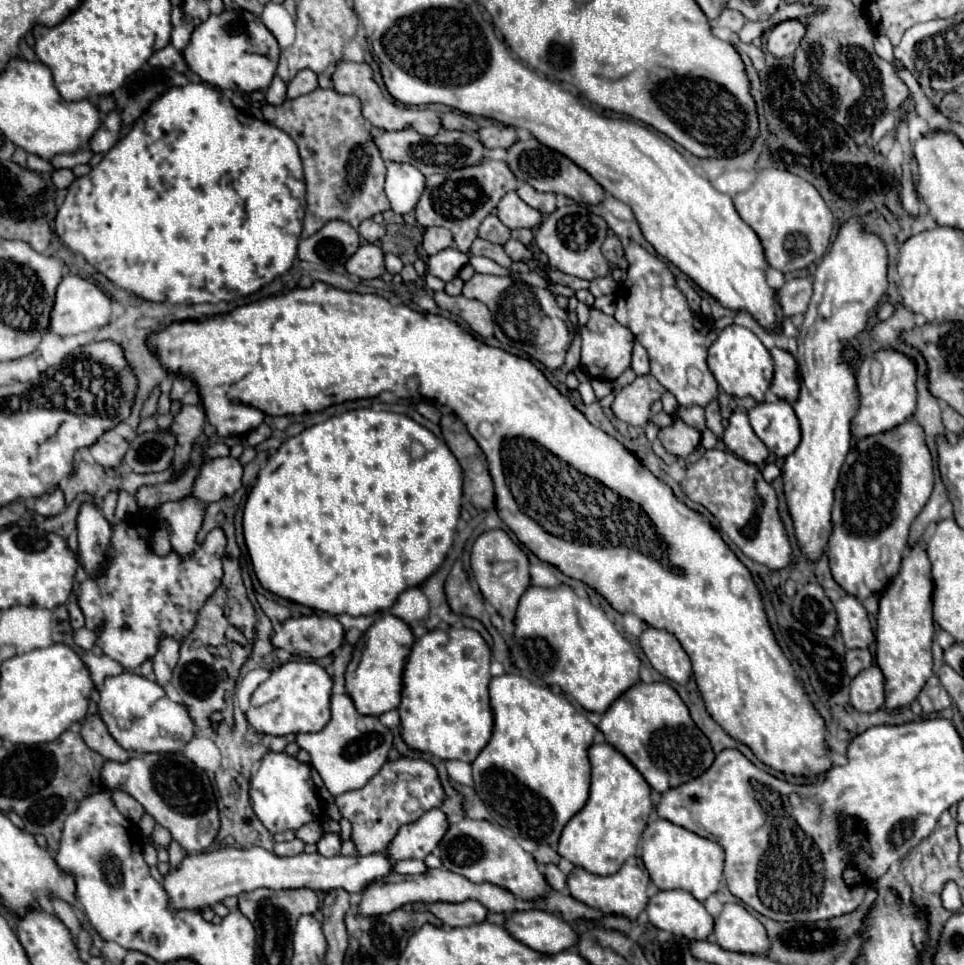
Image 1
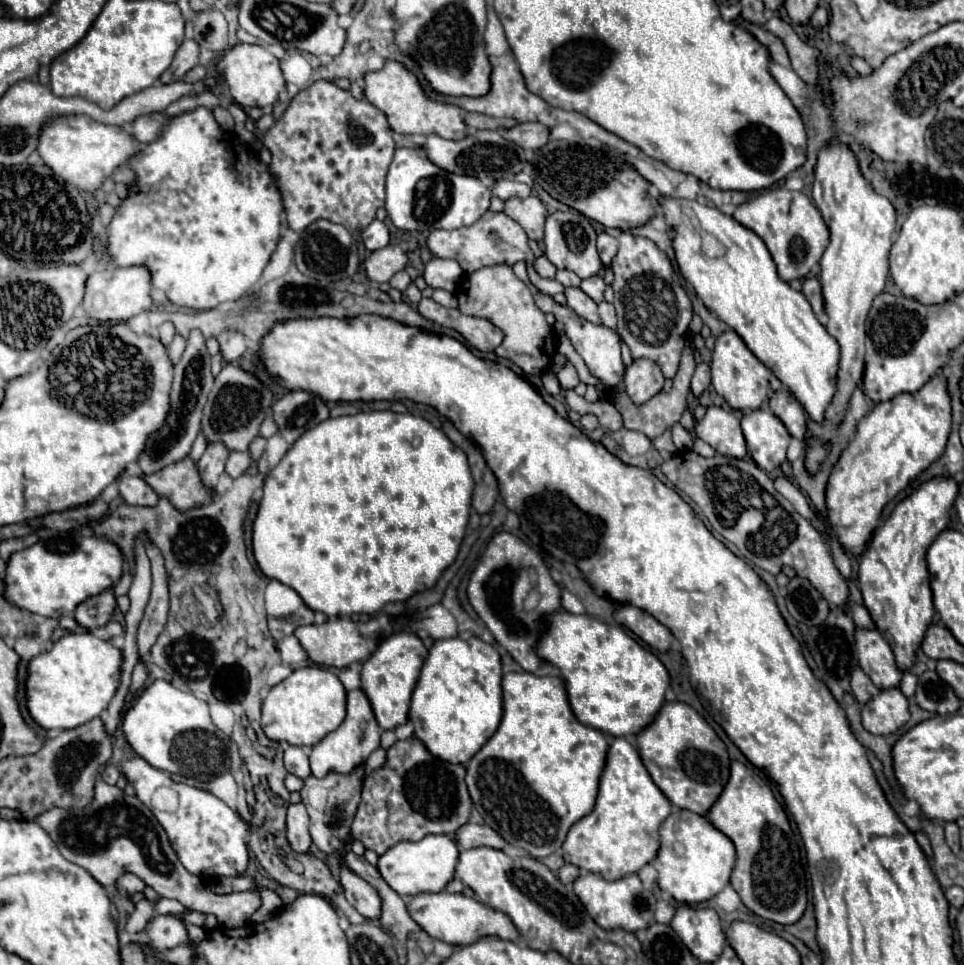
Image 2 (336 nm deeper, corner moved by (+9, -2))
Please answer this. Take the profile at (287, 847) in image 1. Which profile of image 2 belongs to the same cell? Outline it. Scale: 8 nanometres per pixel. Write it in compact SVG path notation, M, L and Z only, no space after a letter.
M300 804L288 806L288 840L294 852L308 852L312 846L312 838L308 834L308 814L306 808Z

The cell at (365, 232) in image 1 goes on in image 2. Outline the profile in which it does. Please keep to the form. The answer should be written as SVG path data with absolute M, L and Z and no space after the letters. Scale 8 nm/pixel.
M374 220L374 222L362 232L362 238L364 238L366 248L368 248L370 252L374 252L374 250L384 248L384 246L390 242L390 232L388 232L388 228L386 228L384 222Z

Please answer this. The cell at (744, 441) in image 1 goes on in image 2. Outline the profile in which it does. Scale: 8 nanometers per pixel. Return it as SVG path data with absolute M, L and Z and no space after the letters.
M708 406L702 420L694 424L694 436L708 442L718 454L744 458L746 440L740 430L740 420L718 406Z

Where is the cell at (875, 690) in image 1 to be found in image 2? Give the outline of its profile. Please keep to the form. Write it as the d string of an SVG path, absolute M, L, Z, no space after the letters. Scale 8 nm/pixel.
M884 690L862 706L862 724L878 736L894 734L910 718L908 700L900 690Z

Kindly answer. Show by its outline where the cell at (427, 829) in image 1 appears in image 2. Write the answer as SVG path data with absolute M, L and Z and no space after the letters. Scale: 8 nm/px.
M464 824L458 832L456 832L456 842L460 844L462 850L468 848L478 848L478 846L486 846L486 848L496 848L496 850L504 850L506 848L506 840L494 832L490 826L478 826L478 824Z

